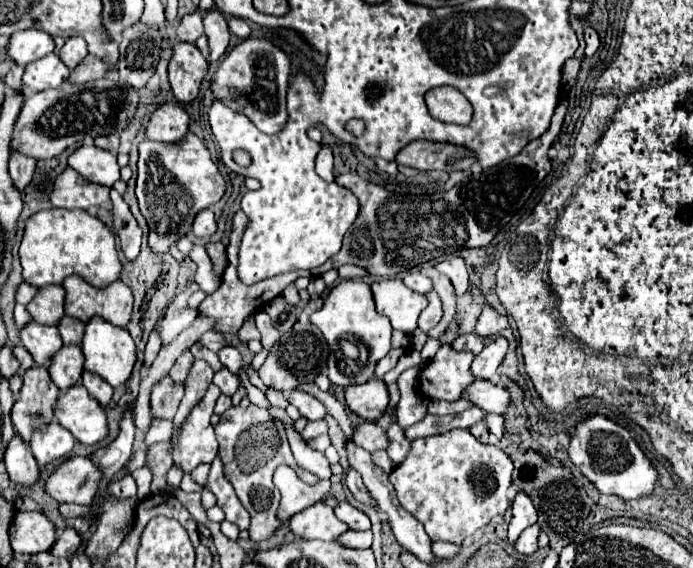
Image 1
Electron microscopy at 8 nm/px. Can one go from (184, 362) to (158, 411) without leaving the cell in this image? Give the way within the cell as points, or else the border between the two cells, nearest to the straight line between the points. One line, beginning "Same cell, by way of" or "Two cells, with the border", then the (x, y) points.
Two cells, with the border (168, 375), (174, 381), (174, 384), (185, 387)

